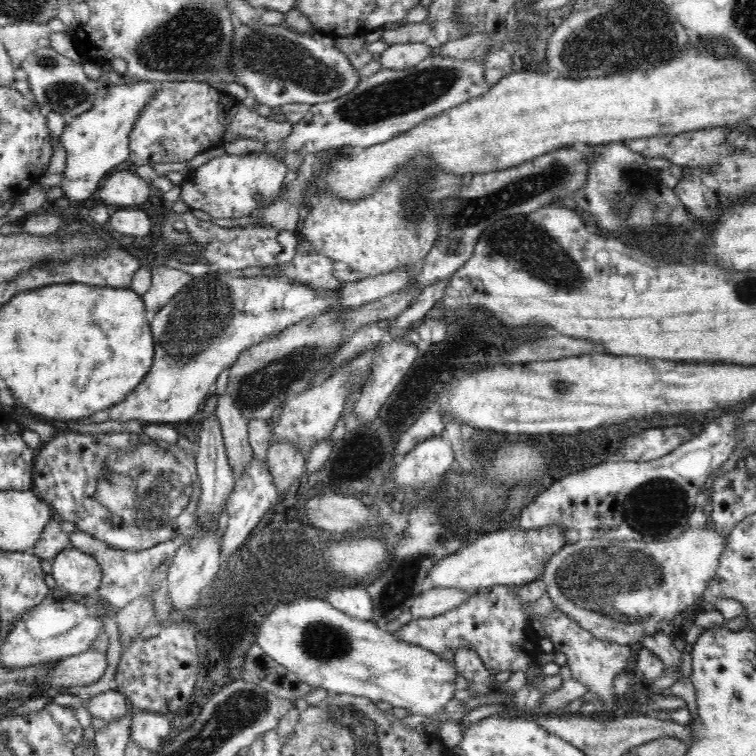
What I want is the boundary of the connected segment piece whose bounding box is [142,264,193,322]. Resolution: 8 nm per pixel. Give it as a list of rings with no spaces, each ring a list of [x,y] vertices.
[[[165,264],[152,269],[151,274],[152,287],[142,296],[144,304],[146,304],[148,322],[152,322],[155,314],[162,310],[162,306],[170,302],[193,278],[191,275]]]

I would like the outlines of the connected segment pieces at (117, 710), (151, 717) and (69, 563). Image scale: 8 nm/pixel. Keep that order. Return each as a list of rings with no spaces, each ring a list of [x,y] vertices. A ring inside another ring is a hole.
[[[108,690],[98,694],[88,701],[87,710],[95,718],[104,720],[107,724],[123,718],[130,709],[126,696],[116,690]]]
[[[136,709],[132,718],[130,741],[156,753],[164,746],[164,738],[170,733],[170,724],[162,713]]]
[[[70,546],[54,558],[51,575],[66,594],[85,597],[98,593],[102,568],[94,556]]]

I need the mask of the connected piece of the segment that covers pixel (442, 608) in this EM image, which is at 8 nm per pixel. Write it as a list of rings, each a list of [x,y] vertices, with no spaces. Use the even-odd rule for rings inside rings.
[[[432,588],[420,593],[413,602],[412,618],[434,618],[456,608],[470,593],[457,588]]]

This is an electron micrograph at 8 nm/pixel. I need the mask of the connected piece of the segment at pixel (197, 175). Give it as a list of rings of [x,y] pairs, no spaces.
[[[265,150],[241,156],[224,153],[192,170],[181,184],[181,198],[192,210],[207,212],[216,219],[240,220],[254,215],[258,208],[267,208],[278,200],[285,187],[282,180],[289,170],[280,157],[280,153]]]

